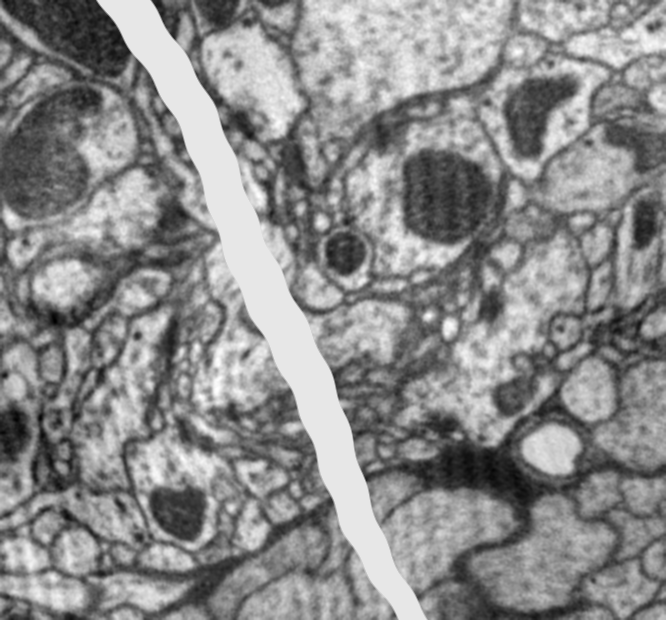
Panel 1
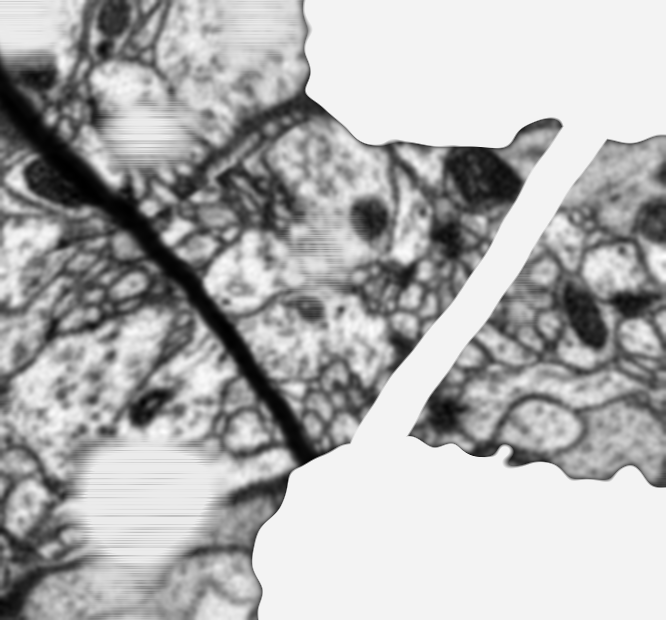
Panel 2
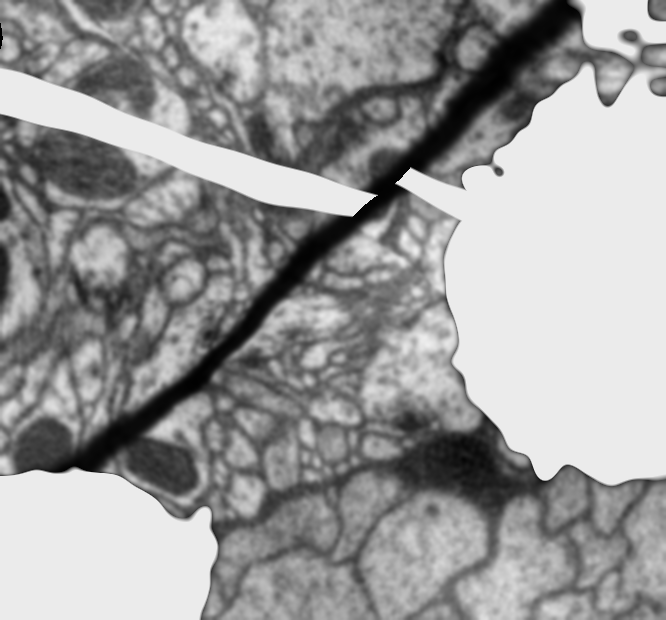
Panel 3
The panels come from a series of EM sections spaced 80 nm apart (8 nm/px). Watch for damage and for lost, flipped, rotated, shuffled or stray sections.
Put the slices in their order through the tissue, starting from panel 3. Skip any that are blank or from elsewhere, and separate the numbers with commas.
3, 1, 2

